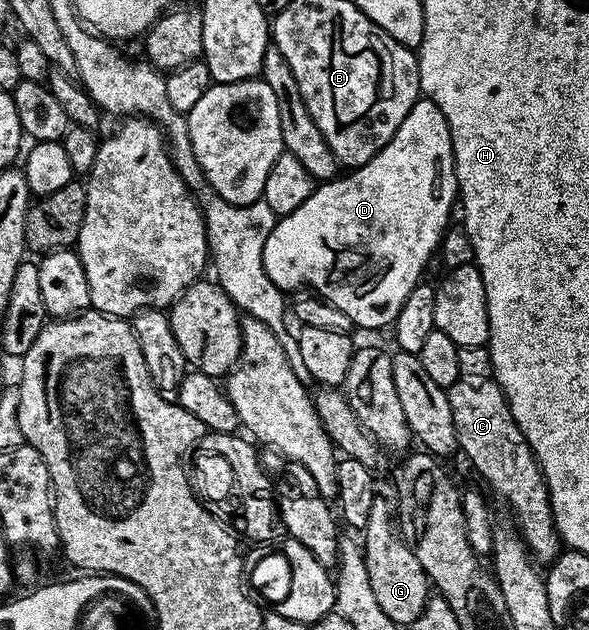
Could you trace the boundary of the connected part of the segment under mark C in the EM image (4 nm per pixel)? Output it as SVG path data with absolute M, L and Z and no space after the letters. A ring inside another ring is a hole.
M460 378L446 391L453 409L459 450L465 452L490 488L511 508L512 519L536 563L554 562L561 553L561 543L552 516L547 482L528 441L517 428L503 390L493 380L476 382Z

